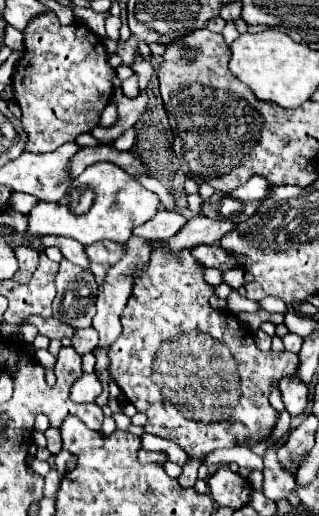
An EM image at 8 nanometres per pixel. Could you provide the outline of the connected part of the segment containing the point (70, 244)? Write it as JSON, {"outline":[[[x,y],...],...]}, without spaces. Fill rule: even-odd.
{"outline":[[[43,237],[41,243],[43,243],[45,247],[51,247],[51,245],[59,247],[59,251],[61,251],[71,263],[83,267],[85,271],[91,271],[91,269],[89,269],[89,257],[85,255],[83,245],[79,245],[77,241],[71,241],[69,237]]]}

